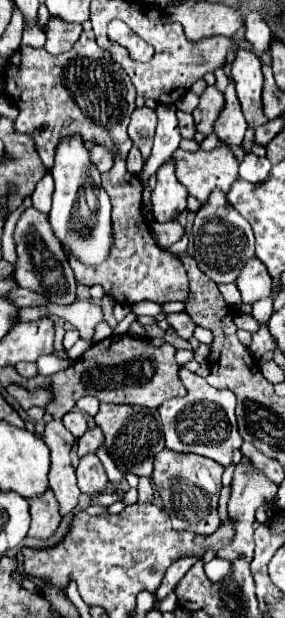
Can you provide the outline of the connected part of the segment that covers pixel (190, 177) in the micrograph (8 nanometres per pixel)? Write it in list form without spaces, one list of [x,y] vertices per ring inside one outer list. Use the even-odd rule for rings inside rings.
[[[221,146],[211,152],[177,150],[173,158],[177,160],[177,166],[175,166],[177,180],[201,204],[207,202],[207,198],[215,188],[227,194],[233,182],[239,180],[239,174],[237,174],[239,162],[229,148]]]

